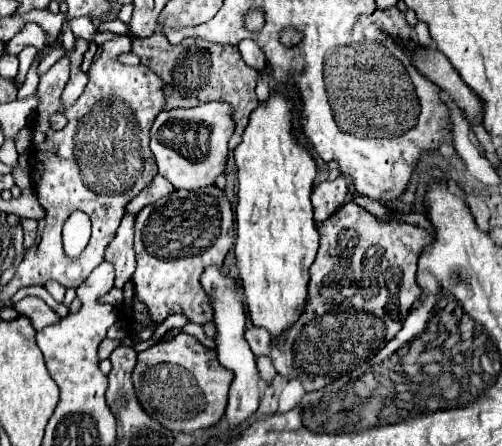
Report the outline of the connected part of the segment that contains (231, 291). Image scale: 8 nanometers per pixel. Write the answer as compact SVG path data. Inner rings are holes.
M210 265L208 269L204 269L204 273L200 277L200 285L202 285L206 297L210 299L210 305L214 311L212 323L216 327L214 343L216 343L218 361L220 361L220 365L224 365L226 369L230 369L234 373L234 381L230 385L230 395L228 395L228 407L226 407L226 419L228 419L230 427L234 427L234 425L242 423L246 417L250 417L258 409L258 401L260 401L260 377L256 371L256 357L244 339L244 331L246 331L244 295L242 295L240 281L236 277L232 277L224 265L222 267Z

